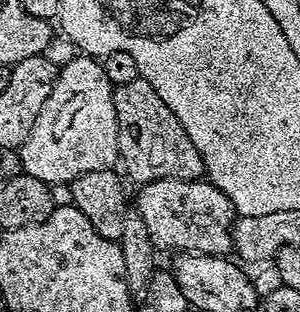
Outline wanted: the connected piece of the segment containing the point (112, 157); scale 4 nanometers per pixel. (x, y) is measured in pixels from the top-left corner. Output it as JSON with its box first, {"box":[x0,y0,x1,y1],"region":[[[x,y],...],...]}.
{"box":[18,54,120,185],"region":[[[77,54],[59,69],[52,93],[46,98],[32,133],[18,150],[23,175],[38,178],[46,185],[71,185],[82,174],[115,169],[120,159],[118,118],[112,97],[113,85],[101,61]]]}

